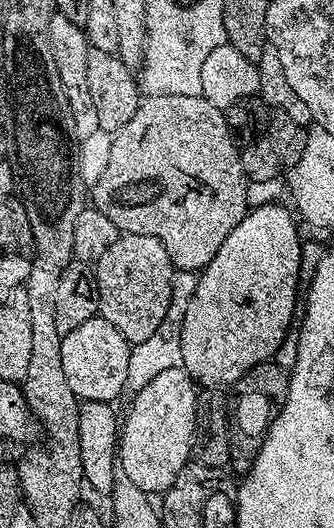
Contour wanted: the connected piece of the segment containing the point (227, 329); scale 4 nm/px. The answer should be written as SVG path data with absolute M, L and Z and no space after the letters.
M261 205L258 209L257 206L250 208L249 212L245 214L245 220L239 222L233 228L231 235L227 235L227 239L223 239L223 247L219 247L215 259L211 259L211 263L200 270L197 286L195 287L195 295L191 295L191 303L187 303L187 315L181 324L183 368L191 374L198 386L232 387L244 373L251 371L251 367L255 367L264 361L274 360L279 347L285 341L285 336L287 336L290 329L294 328L295 318L299 313L299 305L291 305L291 281L303 279L301 274L301 246L303 244L303 237L302 234L301 237L297 234L298 222L295 220L294 214L288 208L286 209L281 205Z

